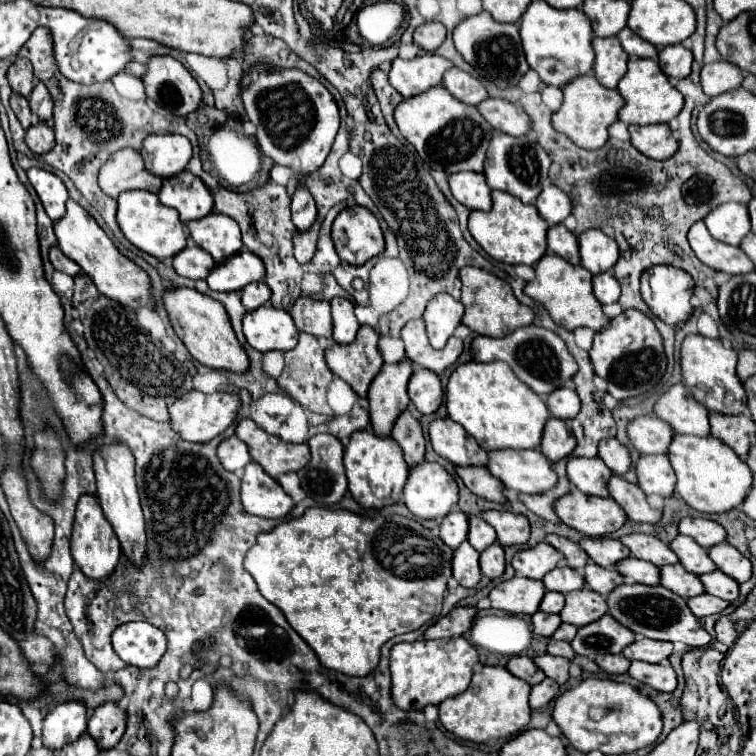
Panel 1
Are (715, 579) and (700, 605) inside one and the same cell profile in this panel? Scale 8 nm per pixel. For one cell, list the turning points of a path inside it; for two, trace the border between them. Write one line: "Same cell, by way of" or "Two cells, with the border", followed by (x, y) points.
Two cells, with the border (704, 593), (713, 595), (717, 598), (721, 598), (721, 600), (726, 600), (730, 603)

